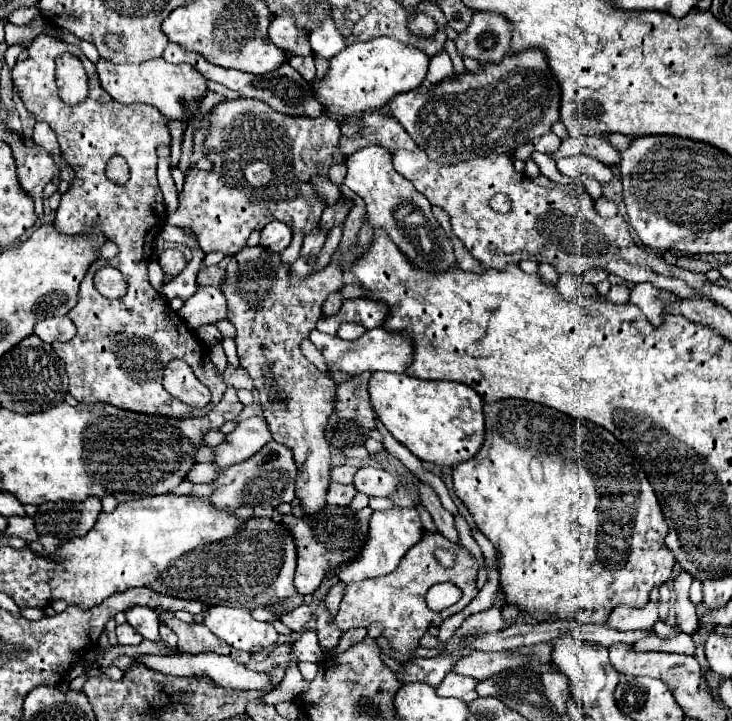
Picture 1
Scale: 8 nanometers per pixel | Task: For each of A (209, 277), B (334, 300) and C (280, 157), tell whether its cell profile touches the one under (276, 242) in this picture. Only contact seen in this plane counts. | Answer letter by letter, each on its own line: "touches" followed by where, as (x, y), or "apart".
A: apart
B: apart
C: touches (279, 221)

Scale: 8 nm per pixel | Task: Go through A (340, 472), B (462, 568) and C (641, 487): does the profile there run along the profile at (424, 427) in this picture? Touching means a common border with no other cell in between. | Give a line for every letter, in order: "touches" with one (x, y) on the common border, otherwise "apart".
A: apart
B: apart
C: touches (483, 440)

